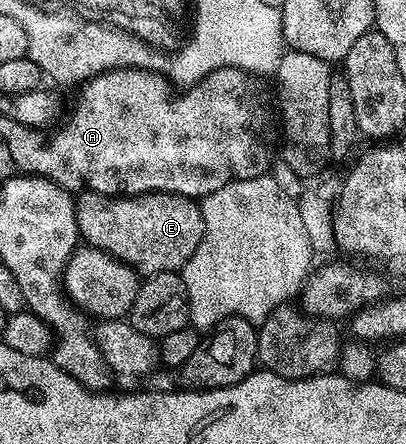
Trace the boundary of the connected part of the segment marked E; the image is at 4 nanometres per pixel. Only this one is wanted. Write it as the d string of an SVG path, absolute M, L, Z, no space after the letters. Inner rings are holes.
M83 191L75 197L76 230L85 245L107 252L137 274L180 272L204 237L199 203L173 192L107 196Z

